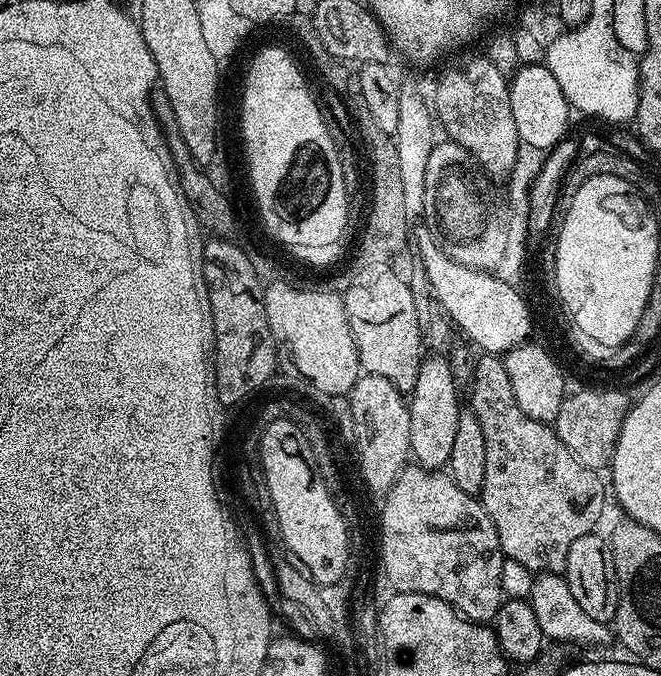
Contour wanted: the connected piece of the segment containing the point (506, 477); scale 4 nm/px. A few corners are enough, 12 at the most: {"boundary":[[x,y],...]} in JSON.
{"boundary":[[496,354],[466,404],[486,438],[478,494],[500,548],[563,573],[605,481],[526,414]]}

